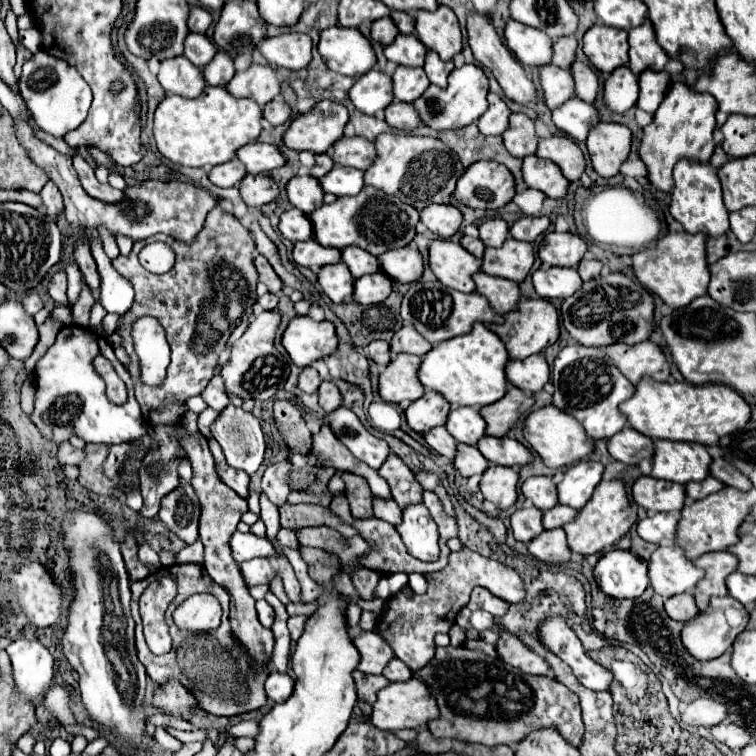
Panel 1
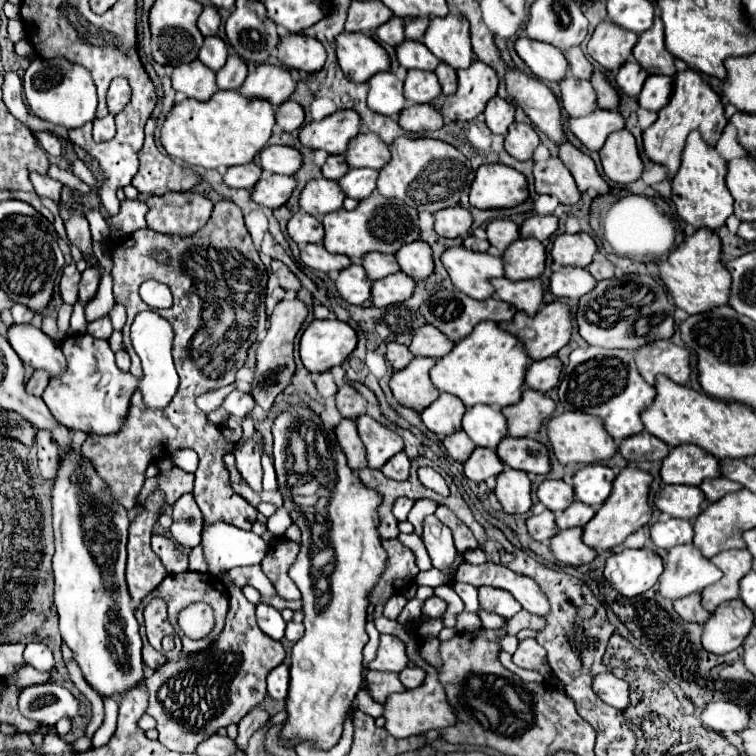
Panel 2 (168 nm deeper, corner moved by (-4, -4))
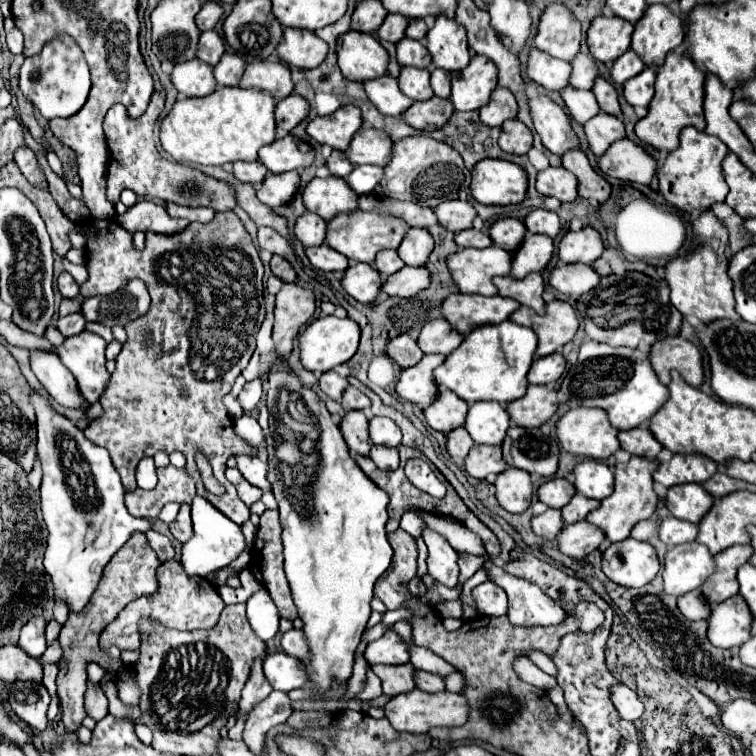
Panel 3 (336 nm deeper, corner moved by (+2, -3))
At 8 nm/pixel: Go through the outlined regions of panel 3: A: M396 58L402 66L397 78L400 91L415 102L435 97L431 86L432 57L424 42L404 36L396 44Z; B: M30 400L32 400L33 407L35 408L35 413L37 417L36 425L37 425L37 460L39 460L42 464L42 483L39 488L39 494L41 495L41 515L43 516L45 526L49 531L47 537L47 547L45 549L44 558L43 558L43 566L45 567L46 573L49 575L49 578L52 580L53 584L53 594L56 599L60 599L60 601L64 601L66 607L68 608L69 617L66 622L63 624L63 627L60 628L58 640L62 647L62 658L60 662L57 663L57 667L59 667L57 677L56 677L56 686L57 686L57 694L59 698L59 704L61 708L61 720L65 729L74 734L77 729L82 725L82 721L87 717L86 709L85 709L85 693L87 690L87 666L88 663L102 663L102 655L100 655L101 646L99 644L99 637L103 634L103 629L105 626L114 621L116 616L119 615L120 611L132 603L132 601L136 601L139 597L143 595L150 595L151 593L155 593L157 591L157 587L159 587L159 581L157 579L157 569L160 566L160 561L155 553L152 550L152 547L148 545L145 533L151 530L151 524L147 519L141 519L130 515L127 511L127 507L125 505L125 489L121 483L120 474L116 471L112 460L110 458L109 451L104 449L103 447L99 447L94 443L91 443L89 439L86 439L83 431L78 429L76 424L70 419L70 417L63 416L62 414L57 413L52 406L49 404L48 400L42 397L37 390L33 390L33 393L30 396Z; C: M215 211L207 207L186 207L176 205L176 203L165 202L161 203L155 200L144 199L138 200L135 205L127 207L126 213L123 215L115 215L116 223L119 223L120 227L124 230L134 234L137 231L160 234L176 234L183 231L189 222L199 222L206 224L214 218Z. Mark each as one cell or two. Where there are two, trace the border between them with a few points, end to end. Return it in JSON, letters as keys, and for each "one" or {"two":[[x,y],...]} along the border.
{"A":{"two":[[402,66],[411,65],[429,70]]},"B":{"two":[[144,534],[135,531],[127,538],[105,565],[87,604],[78,613],[70,612]]},"C":{"two":[[164,203],[164,208],[169,215],[185,218],[189,221]]}}

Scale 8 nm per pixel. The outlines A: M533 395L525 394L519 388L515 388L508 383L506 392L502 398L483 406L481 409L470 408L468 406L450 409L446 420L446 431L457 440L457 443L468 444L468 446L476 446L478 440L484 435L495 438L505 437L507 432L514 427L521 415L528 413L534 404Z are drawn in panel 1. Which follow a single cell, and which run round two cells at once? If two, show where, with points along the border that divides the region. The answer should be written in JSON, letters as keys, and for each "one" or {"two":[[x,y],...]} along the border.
{"A":{"two":[[479,409],[478,412],[485,421],[485,434]]}}

